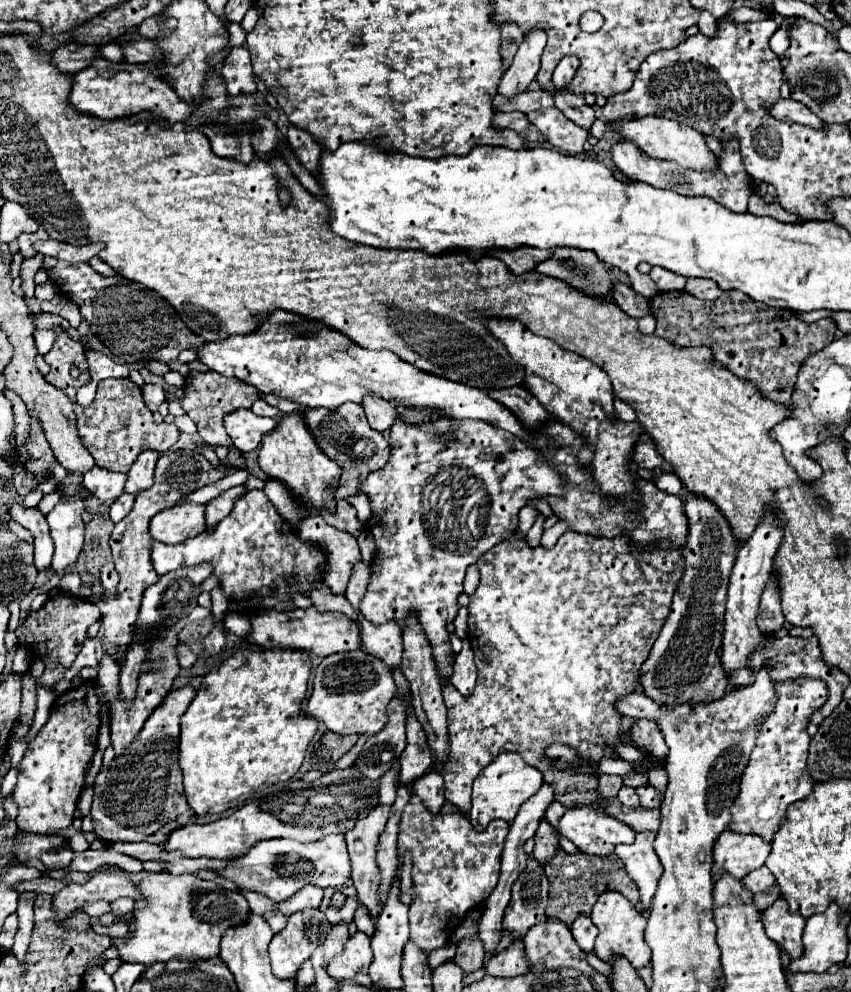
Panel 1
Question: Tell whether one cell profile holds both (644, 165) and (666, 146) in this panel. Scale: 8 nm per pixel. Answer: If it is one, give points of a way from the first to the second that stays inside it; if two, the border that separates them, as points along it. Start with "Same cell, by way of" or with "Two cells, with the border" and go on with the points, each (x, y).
Two cells, with the border (623, 137), (626, 140), (635, 142), (638, 148), (648, 154), (648, 156), (658, 160), (677, 162), (681, 167), (688, 170), (718, 171), (718, 158)

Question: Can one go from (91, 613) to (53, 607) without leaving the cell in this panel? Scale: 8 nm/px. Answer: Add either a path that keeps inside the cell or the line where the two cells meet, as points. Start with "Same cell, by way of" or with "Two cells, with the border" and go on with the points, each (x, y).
Same cell, by way of (72, 615)

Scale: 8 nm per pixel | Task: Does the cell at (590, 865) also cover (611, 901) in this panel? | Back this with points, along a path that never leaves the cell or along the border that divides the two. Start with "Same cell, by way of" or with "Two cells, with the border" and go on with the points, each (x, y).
Two cells, with the border (590, 915), (592, 908), (596, 903), (596, 900), (600, 897), (600, 894), (606, 893), (608, 890), (620, 891), (638, 909), (638, 912), (645, 914)

